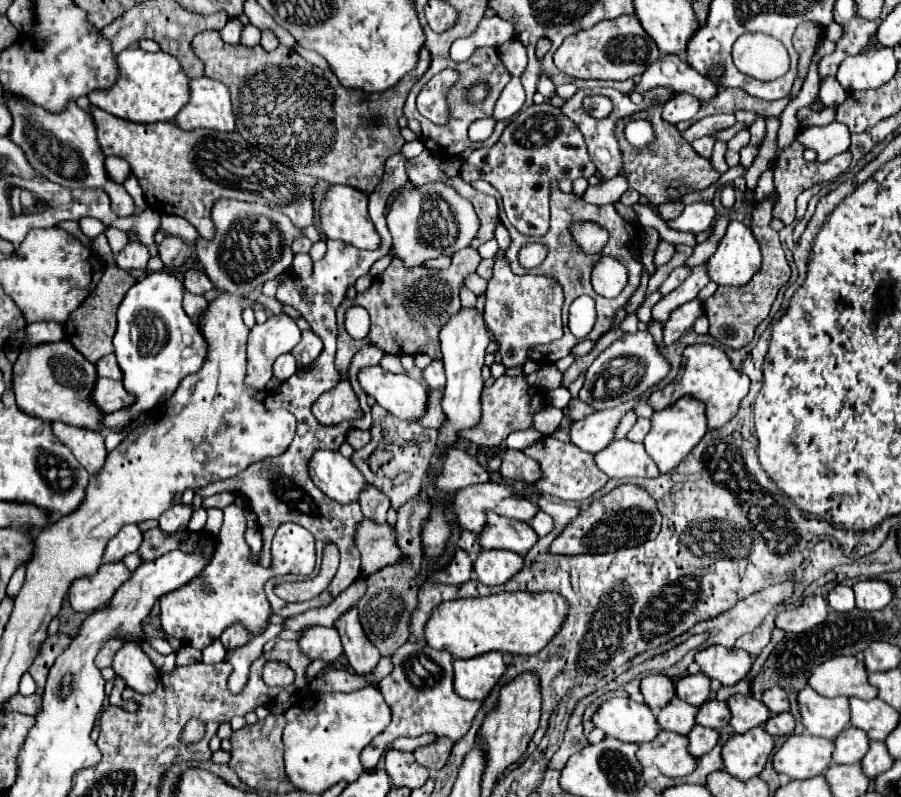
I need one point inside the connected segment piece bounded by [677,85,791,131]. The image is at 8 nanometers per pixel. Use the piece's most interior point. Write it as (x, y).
(728, 99)

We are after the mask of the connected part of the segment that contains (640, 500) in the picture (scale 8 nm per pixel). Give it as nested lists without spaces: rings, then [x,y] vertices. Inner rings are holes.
[[[619,485],[607,495],[593,499],[573,521],[565,525],[561,535],[551,543],[551,555],[585,555],[585,553],[611,553],[623,547],[637,547],[655,539],[661,529],[661,515],[653,497],[637,485]]]

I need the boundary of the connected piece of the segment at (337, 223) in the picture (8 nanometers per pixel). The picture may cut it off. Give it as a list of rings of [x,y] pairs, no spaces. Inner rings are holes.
[[[333,185],[325,191],[321,199],[321,229],[327,239],[341,239],[359,249],[379,247],[379,235],[367,213],[367,193],[349,187],[349,185]]]

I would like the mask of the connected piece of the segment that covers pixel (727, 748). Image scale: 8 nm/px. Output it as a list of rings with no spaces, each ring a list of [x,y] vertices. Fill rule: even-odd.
[[[755,727],[747,733],[731,735],[721,749],[725,771],[741,781],[747,781],[761,773],[769,753],[773,751],[773,739],[763,727]]]

